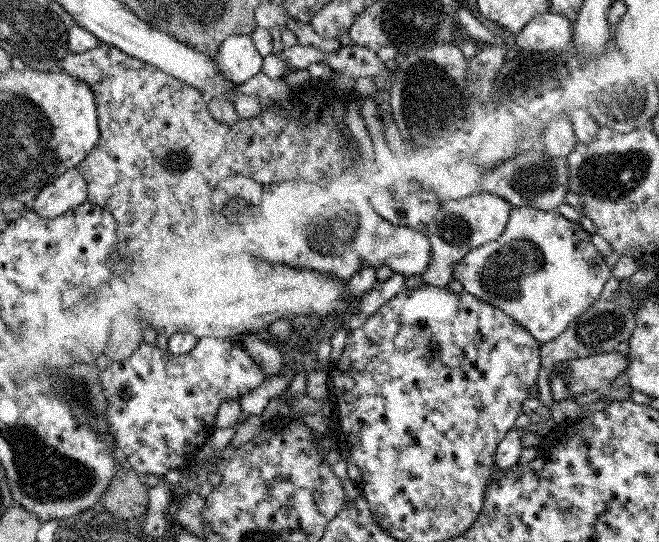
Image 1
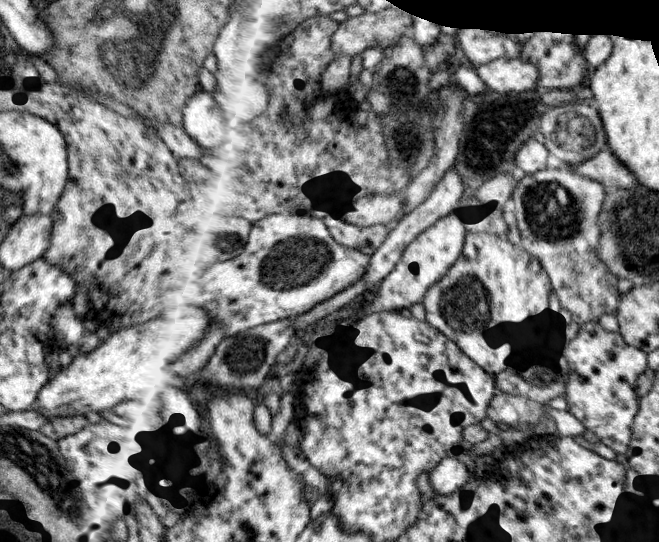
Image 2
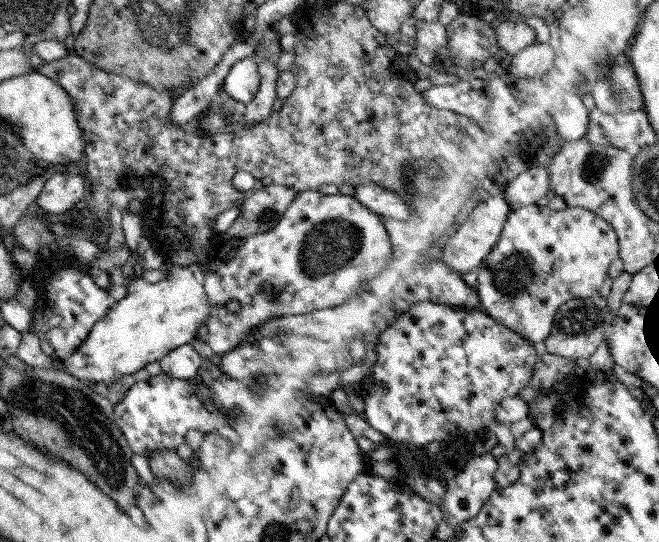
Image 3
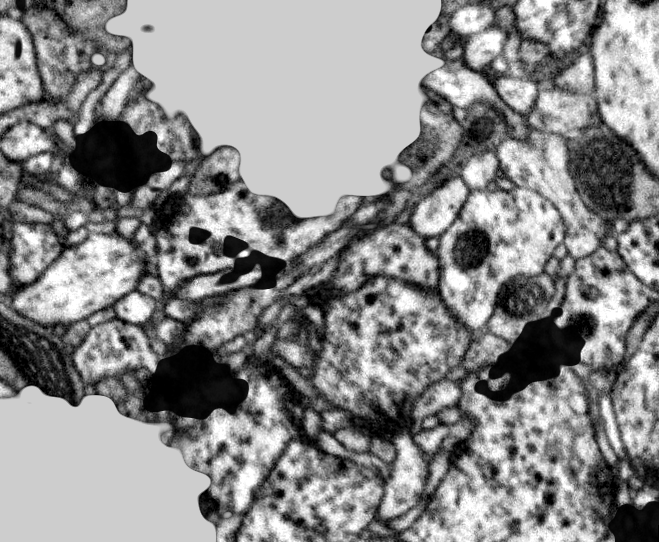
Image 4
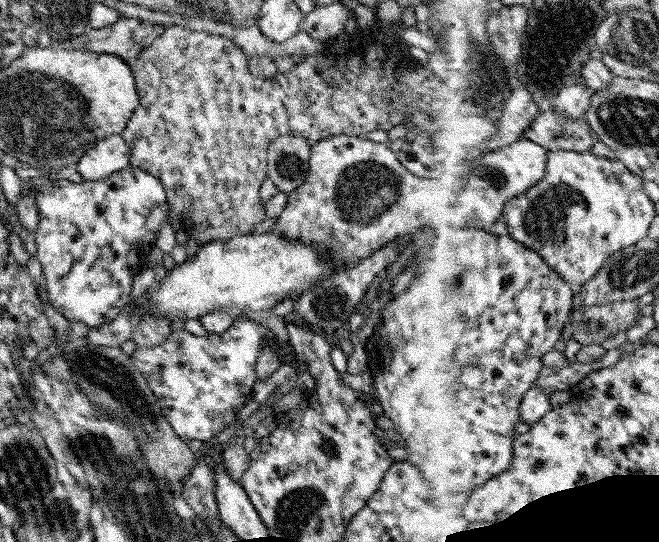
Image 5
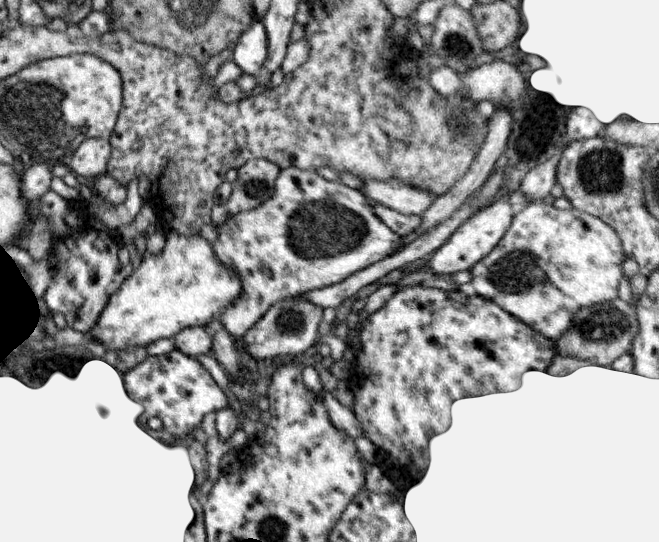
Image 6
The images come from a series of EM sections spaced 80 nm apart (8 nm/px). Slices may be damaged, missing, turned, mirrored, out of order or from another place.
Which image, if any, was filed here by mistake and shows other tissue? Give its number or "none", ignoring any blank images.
none

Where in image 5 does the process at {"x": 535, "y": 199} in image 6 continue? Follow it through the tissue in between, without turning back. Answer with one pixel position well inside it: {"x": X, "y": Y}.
{"x": 572, "y": 103}

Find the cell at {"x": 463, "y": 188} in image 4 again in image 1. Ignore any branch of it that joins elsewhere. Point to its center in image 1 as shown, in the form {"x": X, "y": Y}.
{"x": 459, "y": 228}

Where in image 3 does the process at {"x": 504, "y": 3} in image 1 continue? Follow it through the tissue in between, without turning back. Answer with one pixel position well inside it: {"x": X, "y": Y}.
{"x": 514, "y": 34}

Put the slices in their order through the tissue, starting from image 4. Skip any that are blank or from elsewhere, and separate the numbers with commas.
4, 3, 6, 2, 5, 1

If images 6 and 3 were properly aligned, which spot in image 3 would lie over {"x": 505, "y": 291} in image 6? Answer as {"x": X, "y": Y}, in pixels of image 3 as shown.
{"x": 500, "y": 295}

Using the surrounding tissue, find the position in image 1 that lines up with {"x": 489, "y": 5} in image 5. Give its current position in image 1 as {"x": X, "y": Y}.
{"x": 463, "y": 56}

